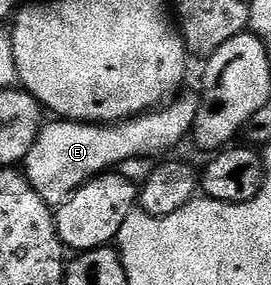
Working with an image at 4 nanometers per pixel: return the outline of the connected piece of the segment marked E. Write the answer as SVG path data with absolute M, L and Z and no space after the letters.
M180 96L170 99L160 110L150 110L120 124L78 124L63 119L53 122L57 124L46 123L25 155L23 175L29 179L35 194L39 194L50 208L57 209L79 186L103 172L116 169L124 160L165 152L184 136L186 139L193 130L198 97Z

